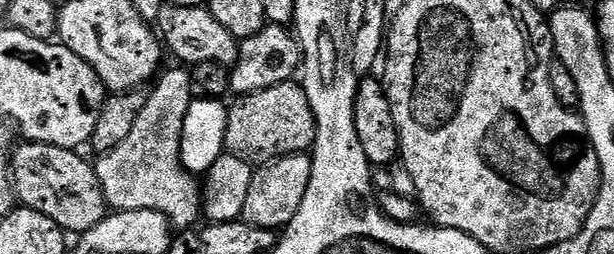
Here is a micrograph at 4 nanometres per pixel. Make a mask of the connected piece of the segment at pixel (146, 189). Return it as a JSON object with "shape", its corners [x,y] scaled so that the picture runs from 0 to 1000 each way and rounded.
{"shape":[[[300,264],[287,268],[293,272],[259,291],[241,366],[238,421],[231,421],[231,453],[225,453],[225,484],[218,484],[218,516],[186,594],[168,606],[155,657],[169,776],[184,827],[257,831],[274,854],[282,906],[306,909],[329,854],[329,728],[293,622],[296,484],[316,370],[311,283]]]}

